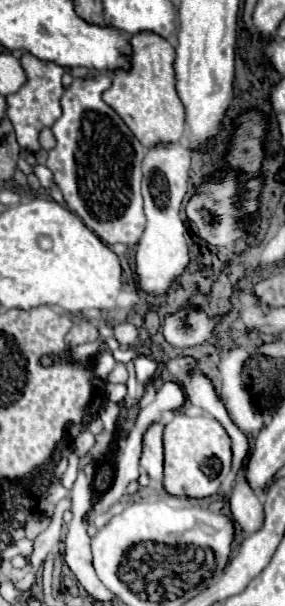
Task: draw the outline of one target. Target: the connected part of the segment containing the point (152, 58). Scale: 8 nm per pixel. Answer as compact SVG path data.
M137 32L129 44L133 44L131 66L113 72L111 88L103 92L103 100L121 116L145 148L157 142L179 142L185 130L185 108L175 90L173 46L163 36L153 36L153 32Z

